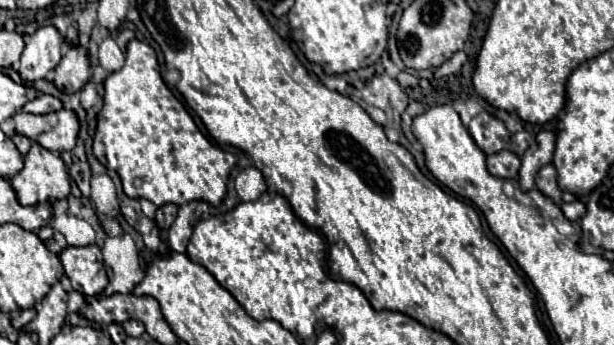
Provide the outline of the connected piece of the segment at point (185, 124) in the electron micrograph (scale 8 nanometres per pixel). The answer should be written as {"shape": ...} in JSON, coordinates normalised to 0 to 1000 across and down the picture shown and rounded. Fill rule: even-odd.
{"shape":[[[213,116],[204,151],[204,191],[171,232],[168,319],[161,325],[158,383],[151,400],[151,446],[158,464],[194,504],[200,551],[210,574],[236,574],[256,597],[288,591],[298,597],[311,580],[334,580],[344,597],[357,597],[370,562],[370,522],[386,475],[386,458],[344,417],[318,365],[301,307],[282,278],[259,209],[259,174],[243,128]]]}

